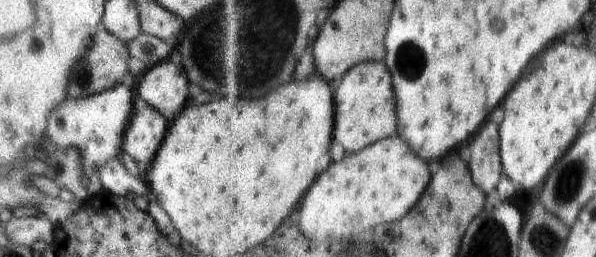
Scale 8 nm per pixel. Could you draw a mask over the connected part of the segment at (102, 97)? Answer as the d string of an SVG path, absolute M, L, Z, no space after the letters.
M119 83L109 90L85 95L83 98L74 99L68 96L48 116L46 143L50 147L73 147L79 151L83 160L83 170L90 181L87 187L88 198L102 195L98 186L97 168L110 160L120 158L123 135L131 118L132 100L133 89Z

